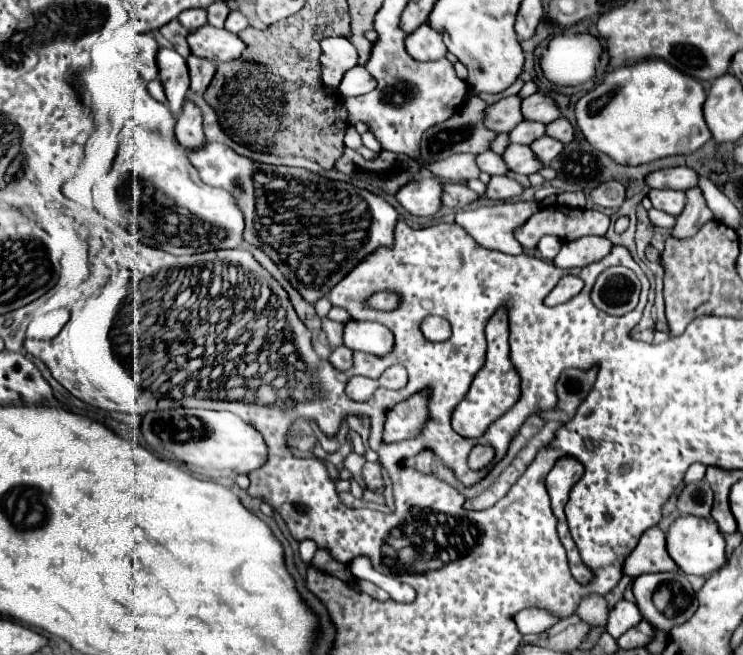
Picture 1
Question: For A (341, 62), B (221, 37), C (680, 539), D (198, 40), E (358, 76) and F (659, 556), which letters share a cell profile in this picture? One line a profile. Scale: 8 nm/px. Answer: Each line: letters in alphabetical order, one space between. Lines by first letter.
A
B D
C
E
F

